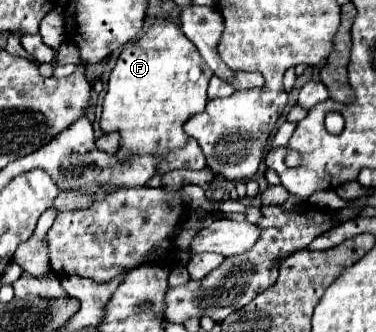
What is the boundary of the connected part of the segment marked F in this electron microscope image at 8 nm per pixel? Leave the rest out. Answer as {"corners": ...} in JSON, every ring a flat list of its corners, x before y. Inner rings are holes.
{"corners":[[156,19,146,35,136,39,128,49,122,49,108,79,100,117,104,133,120,131,120,159,126,161,130,155,144,153,164,155,158,175,172,169,204,169,206,161,202,149,196,139,184,133,182,125,188,117,204,111,212,75,180,25,168,19]]}

